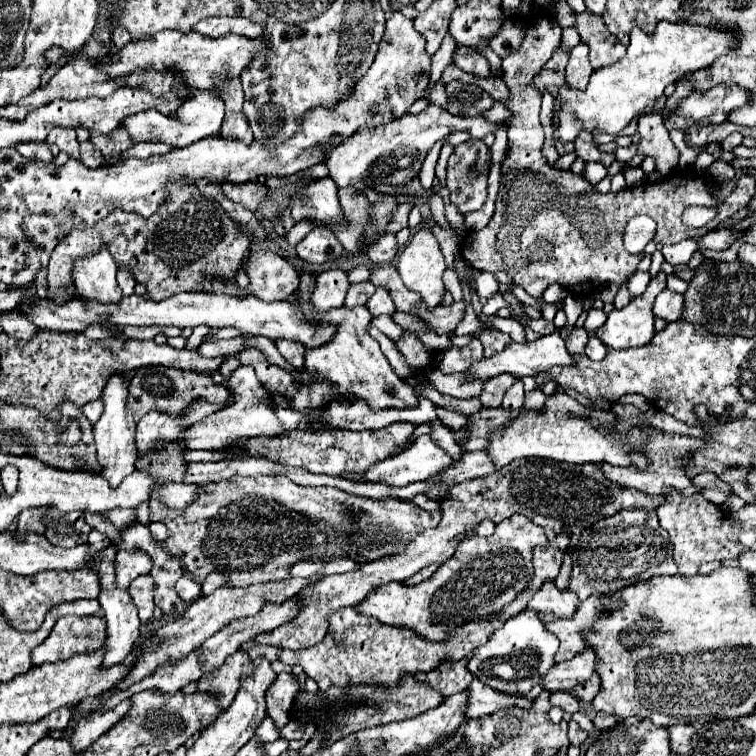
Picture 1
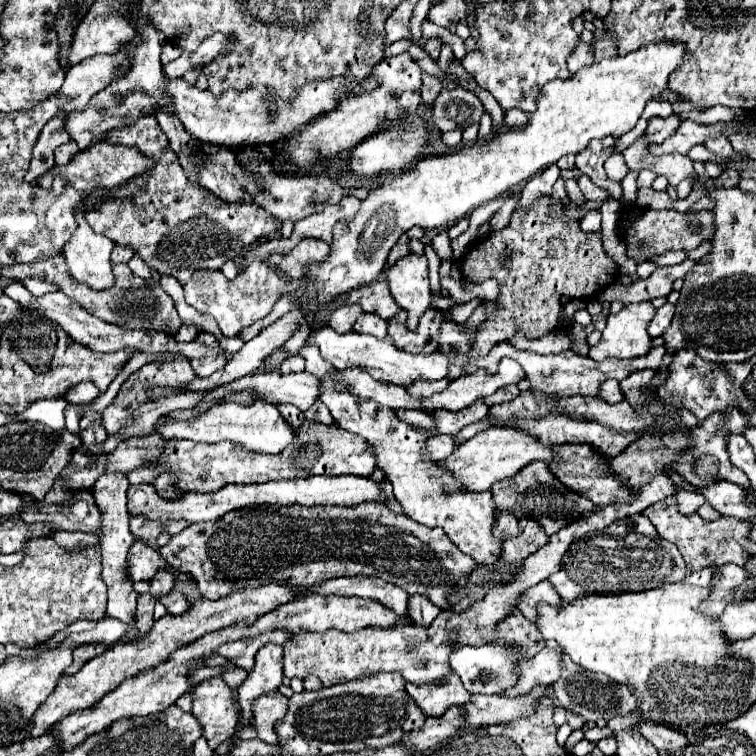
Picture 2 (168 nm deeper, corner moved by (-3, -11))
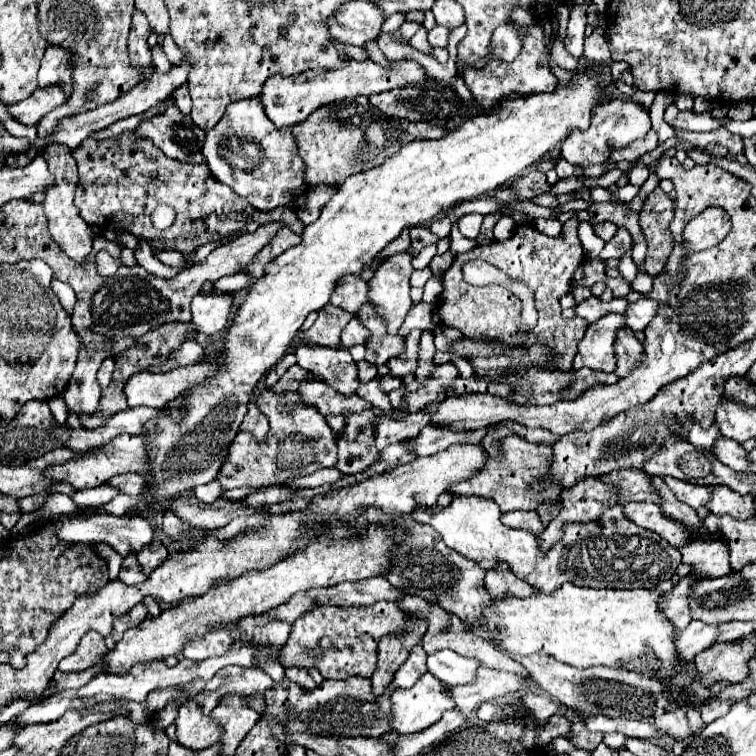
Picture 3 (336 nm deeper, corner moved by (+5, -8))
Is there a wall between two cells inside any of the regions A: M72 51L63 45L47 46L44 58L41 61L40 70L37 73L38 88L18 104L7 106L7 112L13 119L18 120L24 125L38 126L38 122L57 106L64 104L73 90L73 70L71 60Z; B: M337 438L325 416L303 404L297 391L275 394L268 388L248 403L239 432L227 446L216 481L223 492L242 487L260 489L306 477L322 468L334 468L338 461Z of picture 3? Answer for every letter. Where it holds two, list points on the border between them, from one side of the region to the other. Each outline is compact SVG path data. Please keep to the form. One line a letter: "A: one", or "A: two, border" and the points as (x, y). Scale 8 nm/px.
A: two, border (38, 88), (57, 84), (64, 90), (67, 97)
B: two, border (253, 399), (267, 419), (268, 435), (264, 442), (259, 443), (249, 433), (239, 432)

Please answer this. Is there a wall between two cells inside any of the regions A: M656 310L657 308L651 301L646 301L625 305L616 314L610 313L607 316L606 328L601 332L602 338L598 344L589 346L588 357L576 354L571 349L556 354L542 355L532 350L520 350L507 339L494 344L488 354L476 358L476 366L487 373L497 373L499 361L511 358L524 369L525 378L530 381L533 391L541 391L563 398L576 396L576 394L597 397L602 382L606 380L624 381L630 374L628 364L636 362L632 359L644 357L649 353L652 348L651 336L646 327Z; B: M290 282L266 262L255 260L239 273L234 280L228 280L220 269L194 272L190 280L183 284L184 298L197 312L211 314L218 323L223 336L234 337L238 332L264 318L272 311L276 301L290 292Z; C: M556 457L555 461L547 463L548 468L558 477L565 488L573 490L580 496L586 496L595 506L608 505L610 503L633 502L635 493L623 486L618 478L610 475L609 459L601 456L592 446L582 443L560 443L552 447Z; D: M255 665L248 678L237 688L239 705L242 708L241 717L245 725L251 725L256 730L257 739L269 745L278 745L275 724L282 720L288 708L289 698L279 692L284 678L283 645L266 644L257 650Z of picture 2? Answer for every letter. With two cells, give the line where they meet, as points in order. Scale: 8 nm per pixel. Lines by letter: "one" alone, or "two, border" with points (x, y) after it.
A: two, border (588, 357), (595, 361), (602, 361), (606, 358), (628, 358), (631, 360)
B: one
C: one
D: two, border (278, 691), (262, 693), (252, 702), (250, 709), (251, 724)

